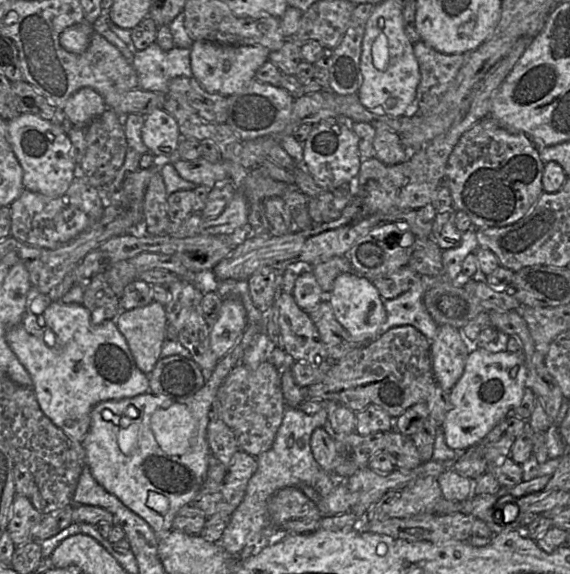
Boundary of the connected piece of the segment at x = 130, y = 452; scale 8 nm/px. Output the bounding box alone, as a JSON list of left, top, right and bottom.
[82,325,263,540]

